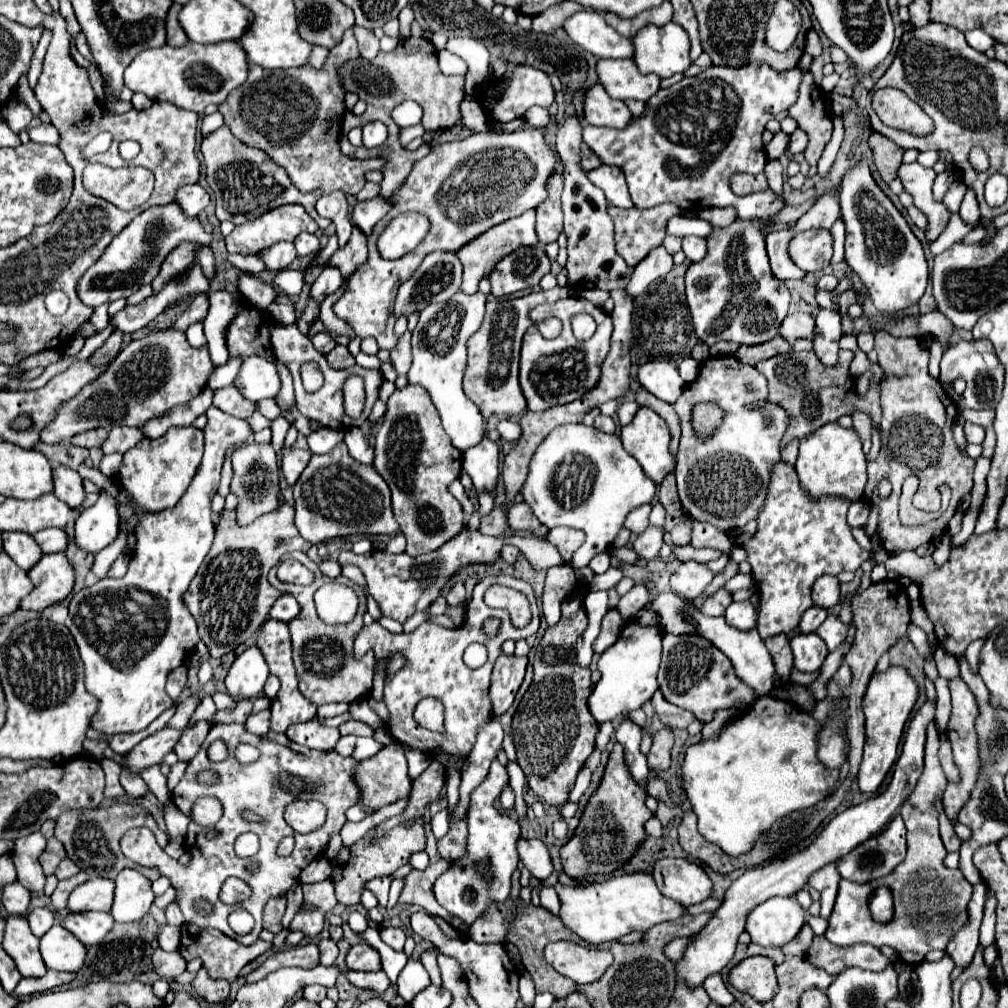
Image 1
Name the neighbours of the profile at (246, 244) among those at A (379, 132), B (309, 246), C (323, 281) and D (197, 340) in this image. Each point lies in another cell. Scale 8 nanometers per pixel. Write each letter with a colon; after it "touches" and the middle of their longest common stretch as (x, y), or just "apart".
A: apart
B: touches (302, 232)
C: apart
D: apart

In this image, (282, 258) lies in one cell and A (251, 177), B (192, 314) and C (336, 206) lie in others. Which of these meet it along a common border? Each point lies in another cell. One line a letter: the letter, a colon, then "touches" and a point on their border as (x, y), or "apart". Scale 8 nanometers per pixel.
A: apart
B: apart
C: apart

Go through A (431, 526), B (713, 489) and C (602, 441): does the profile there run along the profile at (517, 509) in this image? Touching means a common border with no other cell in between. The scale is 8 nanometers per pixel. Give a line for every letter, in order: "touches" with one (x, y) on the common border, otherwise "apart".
A: apart
B: apart
C: touches (532, 511)

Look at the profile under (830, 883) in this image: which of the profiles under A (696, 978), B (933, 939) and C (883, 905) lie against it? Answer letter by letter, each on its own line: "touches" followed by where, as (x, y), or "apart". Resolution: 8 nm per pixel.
A: touches (817, 869)
B: touches (834, 900)
C: apart

